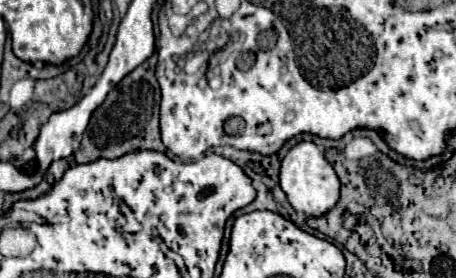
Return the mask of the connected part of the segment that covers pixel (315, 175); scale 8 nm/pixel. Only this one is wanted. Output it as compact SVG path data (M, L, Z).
M298 142L288 150L280 168L280 186L294 210L306 216L322 216L338 202L340 196L340 180L332 164L324 158L322 150L314 142Z

